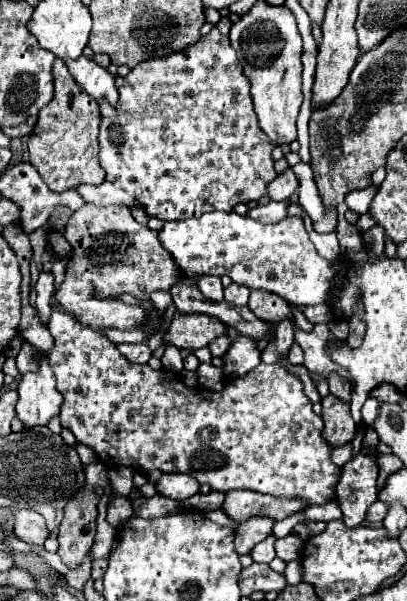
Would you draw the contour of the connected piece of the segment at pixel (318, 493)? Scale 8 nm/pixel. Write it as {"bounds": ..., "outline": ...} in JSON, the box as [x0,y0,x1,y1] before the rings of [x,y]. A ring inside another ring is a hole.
{"bounds":[49,313,339,505],"outline":[[[63,313],[51,315],[49,331],[55,337],[55,349],[49,353],[49,365],[55,371],[57,391],[63,395],[63,405],[61,405],[61,415],[59,415],[61,425],[67,427],[77,437],[79,443],[85,443],[87,447],[95,449],[95,453],[97,453],[97,457],[101,459],[103,465],[107,465],[107,467],[127,465],[127,467],[137,467],[137,469],[143,469],[143,471],[159,469],[163,473],[187,473],[187,475],[193,475],[199,483],[211,485],[213,491],[227,493],[227,491],[233,491],[233,489],[249,489],[249,491],[259,491],[259,493],[267,493],[267,495],[273,495],[273,497],[301,499],[307,505],[329,503],[335,497],[335,485],[339,481],[339,467],[331,461],[333,447],[321,435],[321,431],[323,431],[321,417],[313,413],[311,401],[303,393],[303,385],[299,383],[299,379],[295,379],[279,363],[275,363],[275,365],[261,363],[259,367],[255,367],[247,375],[225,381],[225,387],[221,391],[211,391],[211,389],[203,389],[203,387],[187,387],[181,379],[171,381],[171,371],[167,371],[167,369],[151,369],[149,365],[129,363],[115,349],[115,345],[107,337],[95,335],[95,331],[87,331],[87,327],[79,327],[75,323],[75,319],[71,319],[71,315],[63,315]]]}

